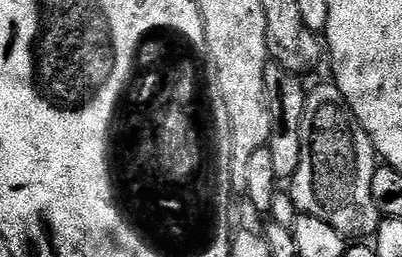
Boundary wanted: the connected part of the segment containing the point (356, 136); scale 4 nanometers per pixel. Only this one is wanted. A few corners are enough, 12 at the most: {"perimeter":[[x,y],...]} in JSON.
{"perimeter":[[336,83],[312,86],[298,214],[369,239],[377,150]]}

